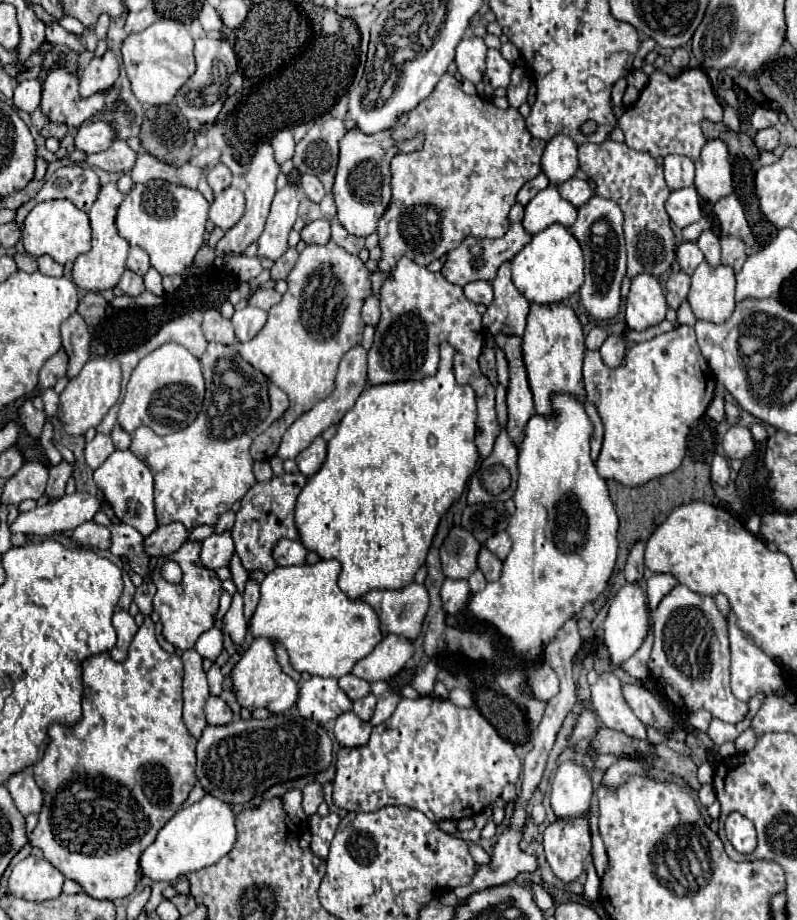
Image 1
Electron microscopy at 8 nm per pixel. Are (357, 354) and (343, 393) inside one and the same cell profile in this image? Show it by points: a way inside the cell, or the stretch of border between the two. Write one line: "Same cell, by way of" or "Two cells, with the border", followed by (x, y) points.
Same cell, by way of (349, 373)

